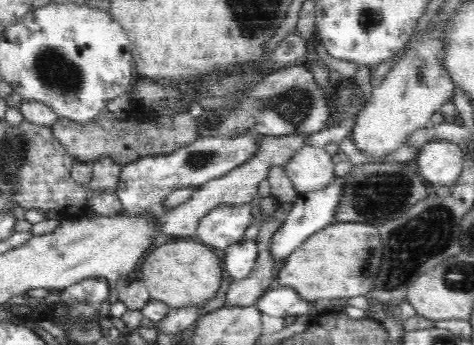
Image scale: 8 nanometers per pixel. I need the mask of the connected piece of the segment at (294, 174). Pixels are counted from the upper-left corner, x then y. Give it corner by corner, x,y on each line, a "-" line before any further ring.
302,147
281,167
299,194
318,190
330,184
335,175
332,157
324,147

